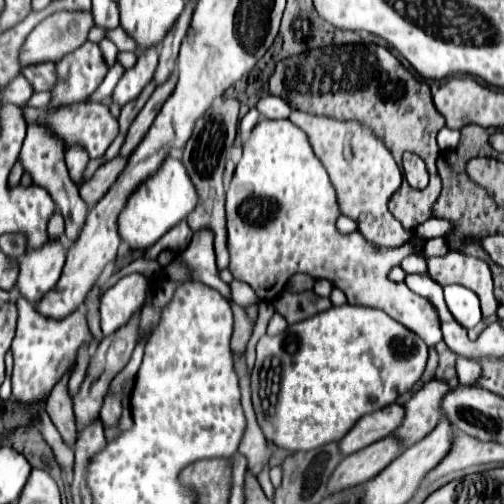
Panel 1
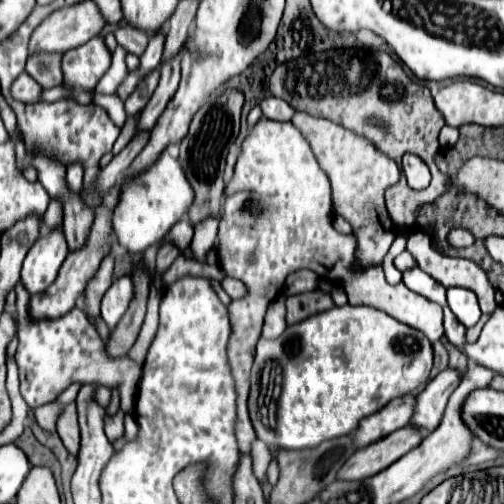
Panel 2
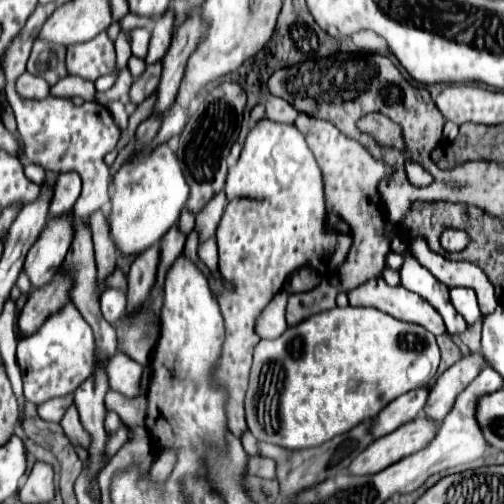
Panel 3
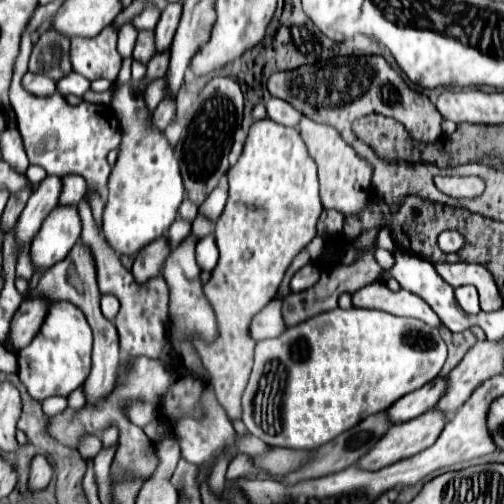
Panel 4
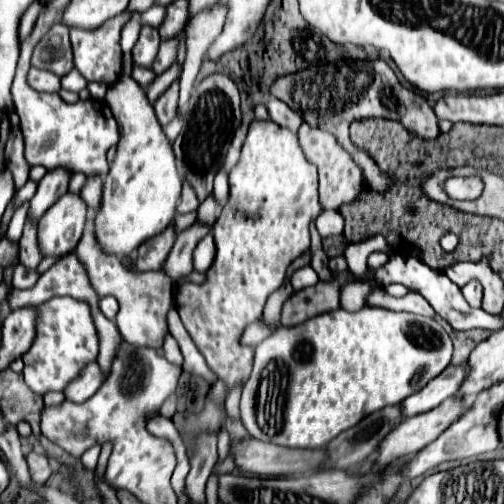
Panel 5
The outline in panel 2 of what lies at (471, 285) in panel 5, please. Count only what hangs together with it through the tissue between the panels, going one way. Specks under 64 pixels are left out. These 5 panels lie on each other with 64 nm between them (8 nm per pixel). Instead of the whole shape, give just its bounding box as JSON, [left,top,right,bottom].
[448,288,482,328]

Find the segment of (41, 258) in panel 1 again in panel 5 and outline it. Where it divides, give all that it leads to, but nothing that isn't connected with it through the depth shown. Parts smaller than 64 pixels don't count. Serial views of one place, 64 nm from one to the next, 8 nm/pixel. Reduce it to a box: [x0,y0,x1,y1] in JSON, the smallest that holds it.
[38,192,88,256]

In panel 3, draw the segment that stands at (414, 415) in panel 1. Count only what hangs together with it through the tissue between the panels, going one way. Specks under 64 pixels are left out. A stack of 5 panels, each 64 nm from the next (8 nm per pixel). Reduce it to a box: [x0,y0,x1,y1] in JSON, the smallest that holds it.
[424,352,484,422]

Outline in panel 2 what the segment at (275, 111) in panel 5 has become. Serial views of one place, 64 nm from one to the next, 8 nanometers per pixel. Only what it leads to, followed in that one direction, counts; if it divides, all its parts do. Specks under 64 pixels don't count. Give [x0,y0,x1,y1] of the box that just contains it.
[262,96,296,122]

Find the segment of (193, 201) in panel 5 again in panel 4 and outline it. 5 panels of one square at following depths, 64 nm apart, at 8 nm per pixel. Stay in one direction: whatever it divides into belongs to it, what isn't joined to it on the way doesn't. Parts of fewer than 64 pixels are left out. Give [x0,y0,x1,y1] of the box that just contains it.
[178,196,198,220]

